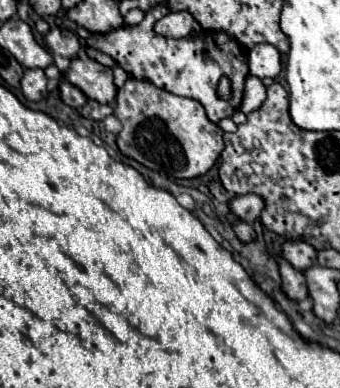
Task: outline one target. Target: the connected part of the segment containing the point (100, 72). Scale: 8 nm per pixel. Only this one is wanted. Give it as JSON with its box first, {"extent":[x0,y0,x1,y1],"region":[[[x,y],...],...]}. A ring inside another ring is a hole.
{"extent":[65,59,117,103],"region":[[[71,59],[71,69],[65,77],[89,99],[97,99],[99,103],[107,103],[111,99],[111,103],[115,103],[117,87],[113,83],[113,71],[95,59]]]}

